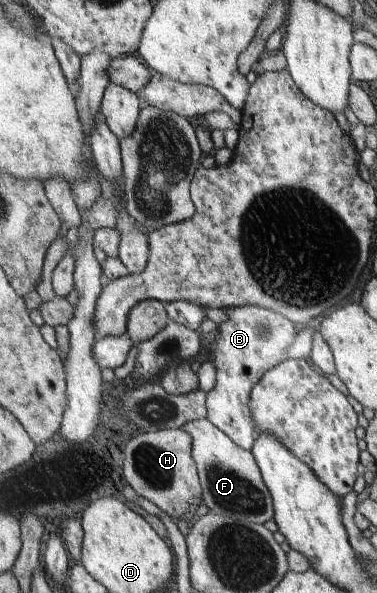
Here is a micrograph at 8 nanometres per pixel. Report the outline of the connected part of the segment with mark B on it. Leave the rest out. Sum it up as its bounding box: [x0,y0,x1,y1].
[207,306,299,450]

